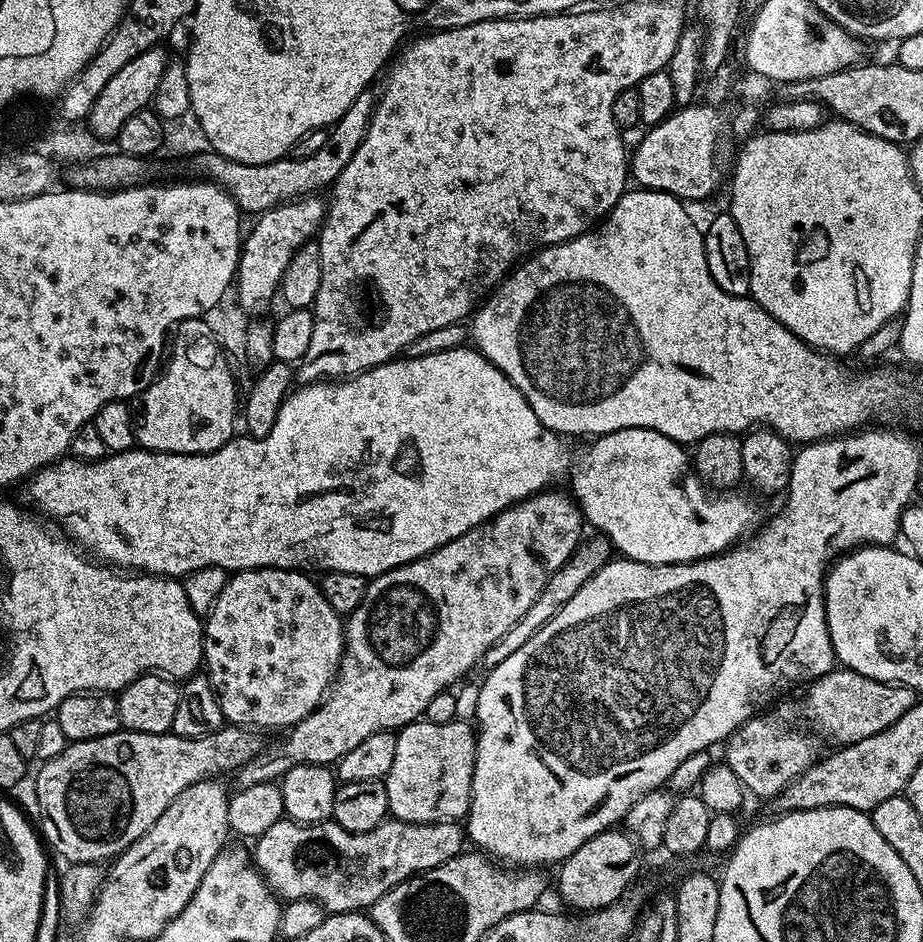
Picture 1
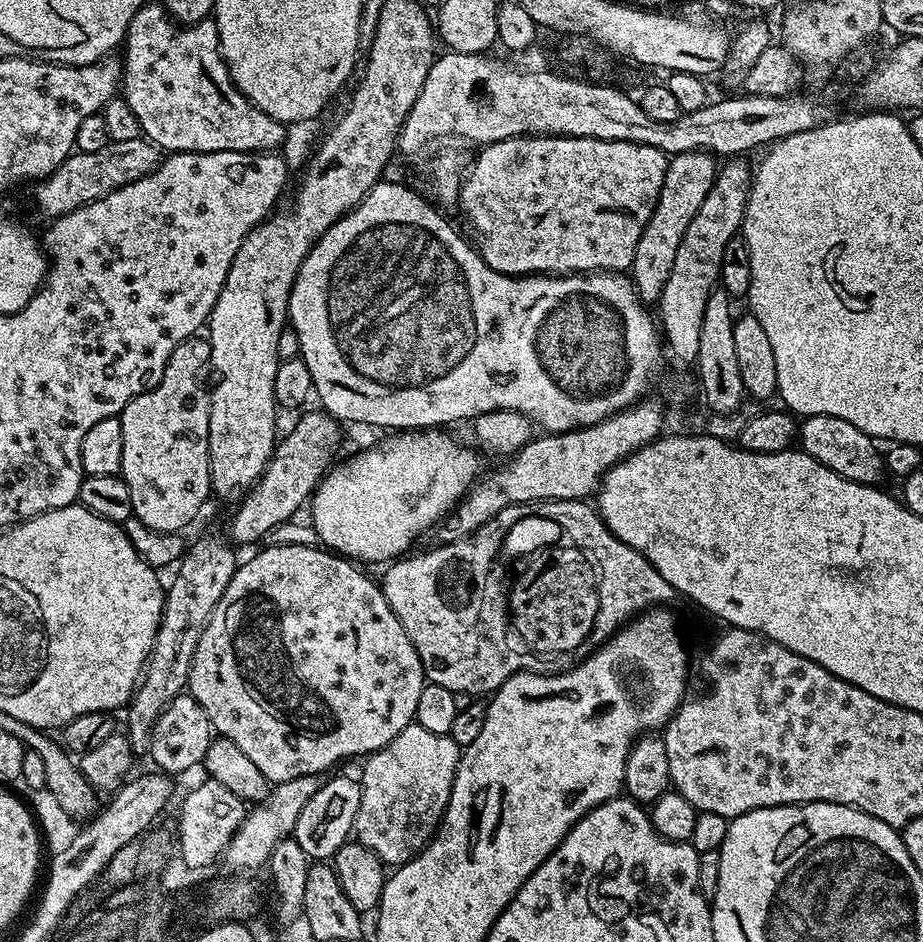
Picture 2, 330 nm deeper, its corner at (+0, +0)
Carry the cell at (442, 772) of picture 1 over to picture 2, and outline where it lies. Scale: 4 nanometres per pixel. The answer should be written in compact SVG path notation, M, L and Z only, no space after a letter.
M418 723L406 726L389 744L371 753L363 761L364 773L358 776L360 785L360 805L354 829L355 839L366 846L374 855L388 866L399 866L407 860L413 860L429 840L436 834L440 821L444 819L444 811L448 808L450 794L454 786L456 771L462 755L461 745L456 745L455 735L430 734L430 730L422 730Z

